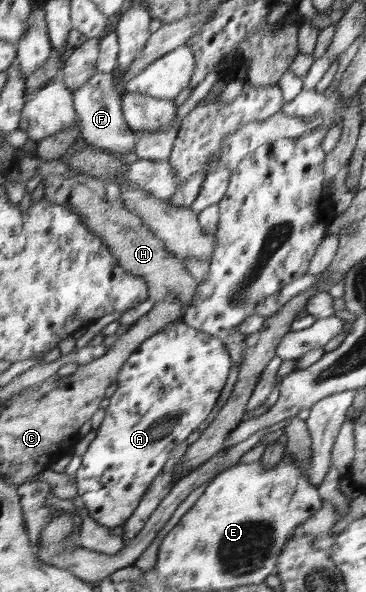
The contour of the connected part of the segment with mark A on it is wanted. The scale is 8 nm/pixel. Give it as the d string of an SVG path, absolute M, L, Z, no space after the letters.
M172 322L164 329L157 331L156 334L151 335L145 342L142 342L136 350L133 351L132 355L129 355L128 361L122 366L121 373L118 374L118 389L114 392L114 395L110 397L110 405L106 407L106 417L102 421L102 425L98 427L97 436L93 439L93 442L88 446L86 453L82 457L82 465L80 469L75 474L75 480L77 483L77 495L82 497L84 502L84 509L88 511L88 515L100 525L114 529L115 527L122 526L125 521L134 513L136 507L140 503L142 497L146 493L148 487L152 483L152 480L162 471L164 463L168 461L170 457L170 451L176 447L179 443L182 443L189 437L198 427L210 416L213 408L218 405L218 399L220 398L220 393L229 376L229 371L233 366L232 355L230 351L226 348L226 344L222 343L222 340L218 339L216 336L210 335L208 332L199 330L198 328L190 327L189 324L182 322Z

